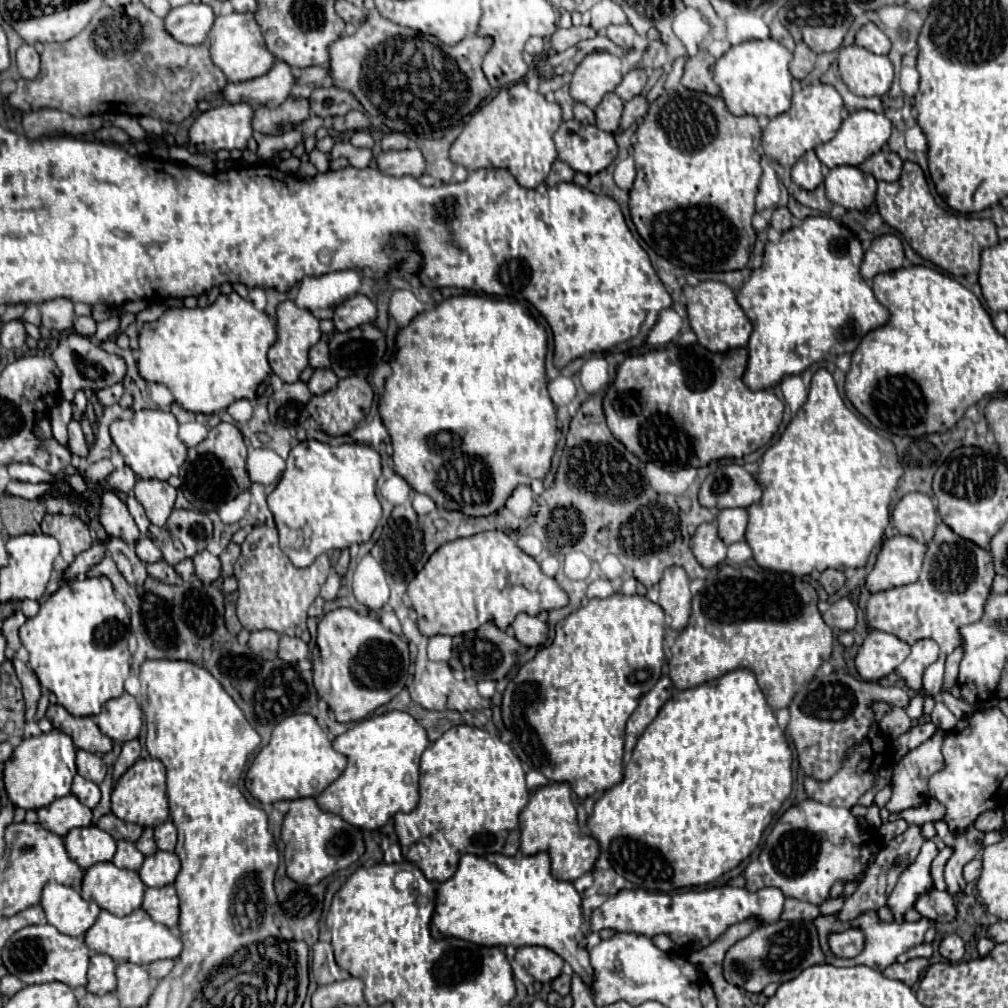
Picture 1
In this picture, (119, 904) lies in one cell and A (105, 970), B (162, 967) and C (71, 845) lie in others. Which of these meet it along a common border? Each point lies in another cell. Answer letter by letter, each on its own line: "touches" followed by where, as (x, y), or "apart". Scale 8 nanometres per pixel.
A: apart
B: apart
C: touches (97, 863)

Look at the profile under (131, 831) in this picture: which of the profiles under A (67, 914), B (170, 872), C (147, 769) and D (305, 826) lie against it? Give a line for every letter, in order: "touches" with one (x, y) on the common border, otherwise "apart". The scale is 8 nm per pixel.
A: apart
B: apart
C: touches (126, 821)
D: apart

